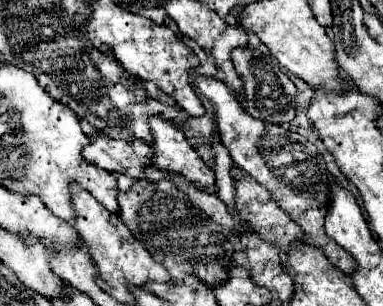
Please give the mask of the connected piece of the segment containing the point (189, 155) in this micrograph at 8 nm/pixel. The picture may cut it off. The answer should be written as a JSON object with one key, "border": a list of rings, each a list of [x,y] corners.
{"border":[[[154,114],[150,116],[150,130],[154,148],[152,162],[156,168],[186,176],[186,180],[198,186],[202,192],[216,192],[214,170],[206,166],[178,126],[174,126],[162,114]]]}

